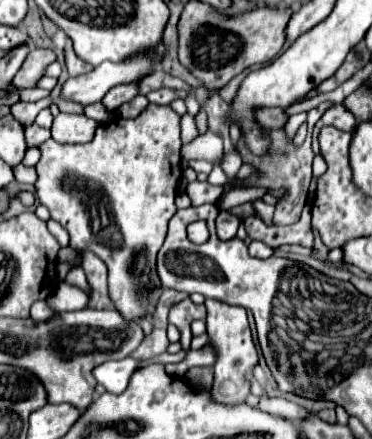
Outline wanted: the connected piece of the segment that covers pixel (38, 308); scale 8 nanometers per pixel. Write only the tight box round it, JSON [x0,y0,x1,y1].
[30,301,52,321]

